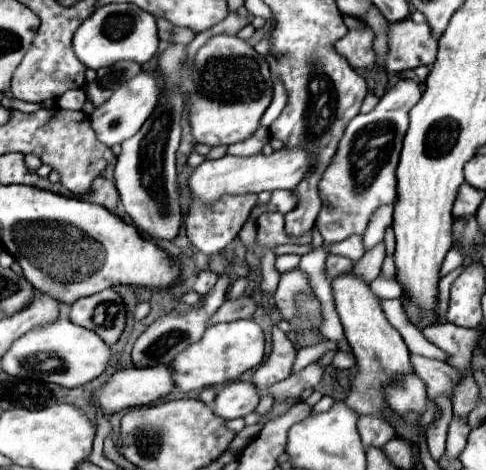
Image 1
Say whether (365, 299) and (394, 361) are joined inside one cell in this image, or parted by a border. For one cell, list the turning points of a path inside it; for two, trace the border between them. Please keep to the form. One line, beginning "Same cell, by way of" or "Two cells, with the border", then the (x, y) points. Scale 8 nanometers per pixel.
Same cell, by way of (385, 345)

